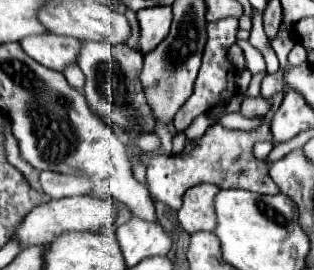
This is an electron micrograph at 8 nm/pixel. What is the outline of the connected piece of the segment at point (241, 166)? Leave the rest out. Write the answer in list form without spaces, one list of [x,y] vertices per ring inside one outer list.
[[[263,122],[255,130],[227,130],[221,124],[209,126],[203,138],[197,140],[197,146],[187,156],[155,156],[147,166],[149,192],[171,206],[173,210],[181,208],[185,190],[209,182],[219,188],[243,188],[257,194],[277,194],[275,182],[269,178],[267,166],[253,156],[253,144],[259,140],[271,140],[269,124]]]

